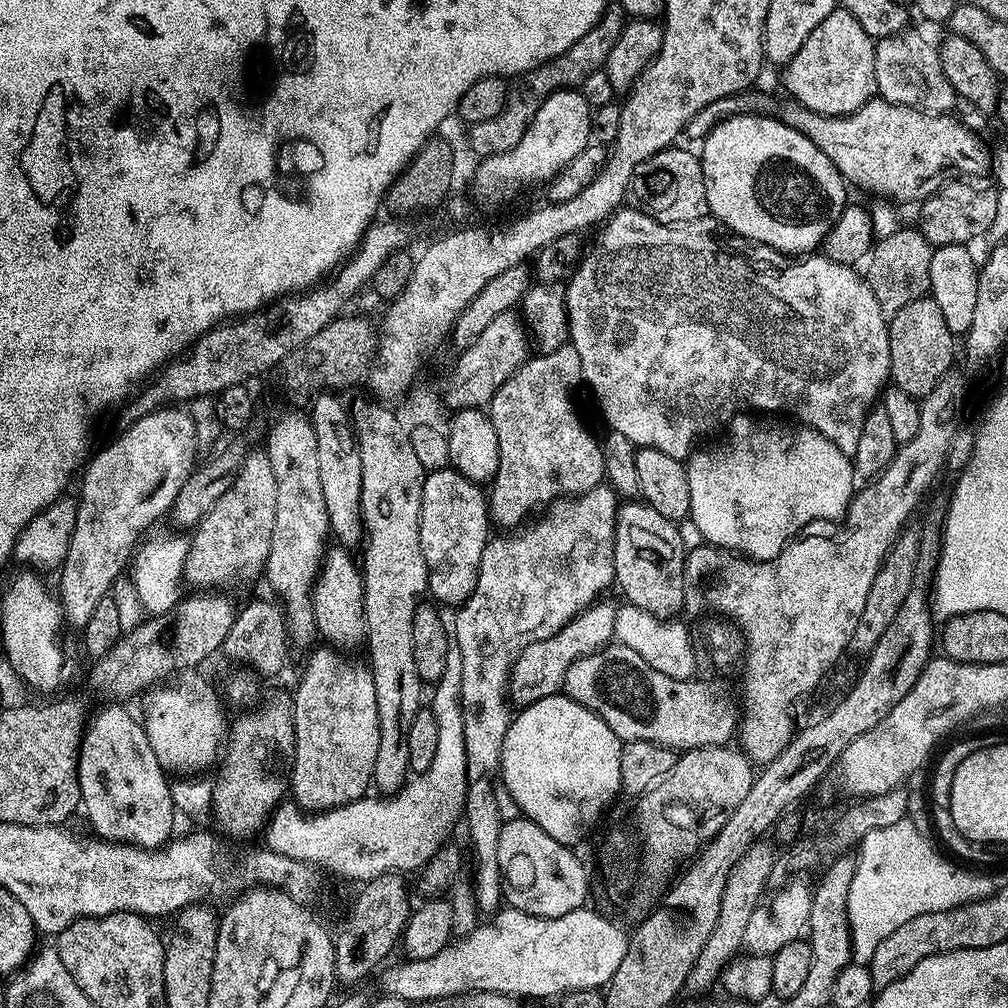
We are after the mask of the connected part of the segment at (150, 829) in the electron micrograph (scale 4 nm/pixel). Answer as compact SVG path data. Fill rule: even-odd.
M112 702L109 708L104 708L96 717L87 721L84 735L80 738L80 767L78 769L78 783L80 786L80 803L82 805L82 812L88 815L88 820L92 823L92 828L97 837L101 840L110 840L118 844L134 844L137 848L163 848L169 840L173 839L174 832L172 832L172 823L178 820L177 813L172 807L172 790L170 787L169 777L164 770L159 766L158 759L155 758L154 751L150 748L150 743L147 742L146 734L144 732L143 723L137 717L131 716L124 708L119 708L119 703Z

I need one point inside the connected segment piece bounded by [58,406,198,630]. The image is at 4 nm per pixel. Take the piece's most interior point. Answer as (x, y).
(130, 483)

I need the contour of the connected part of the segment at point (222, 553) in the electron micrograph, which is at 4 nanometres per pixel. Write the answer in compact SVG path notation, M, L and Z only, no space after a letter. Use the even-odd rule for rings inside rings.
M260 450L260 452L252 452L247 457L243 457L242 463L233 479L230 487L226 490L226 494L222 494L222 498L218 498L218 502L214 502L214 506L207 512L207 514L200 519L200 523L196 525L194 531L191 533L191 548L189 556L185 560L185 568L183 579L189 584L193 584L193 589L196 590L224 590L227 589L227 584L240 584L243 580L261 579L264 571L264 563L268 560L270 554L270 542L274 538L274 522L278 514L278 482L274 482L274 466L270 466L270 458L267 451Z

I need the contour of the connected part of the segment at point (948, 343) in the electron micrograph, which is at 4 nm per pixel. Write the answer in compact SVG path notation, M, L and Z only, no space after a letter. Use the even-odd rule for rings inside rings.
M931 298L911 300L902 310L888 320L888 341L890 342L890 380L893 385L906 394L923 398L938 386L943 376L953 371L952 359L958 356L958 340L946 326L938 302Z

